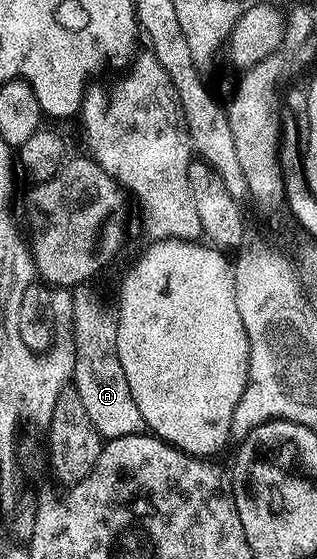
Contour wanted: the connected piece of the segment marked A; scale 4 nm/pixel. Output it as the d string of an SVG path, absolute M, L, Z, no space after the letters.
M77 285L71 288L72 295L72 335L70 342L76 347L76 360L71 382L75 393L81 398L86 414L93 422L98 434L105 440L138 435L145 430L142 413L134 405L130 393L130 381L122 373L122 361L116 352L117 316L108 312L104 299L92 285Z

